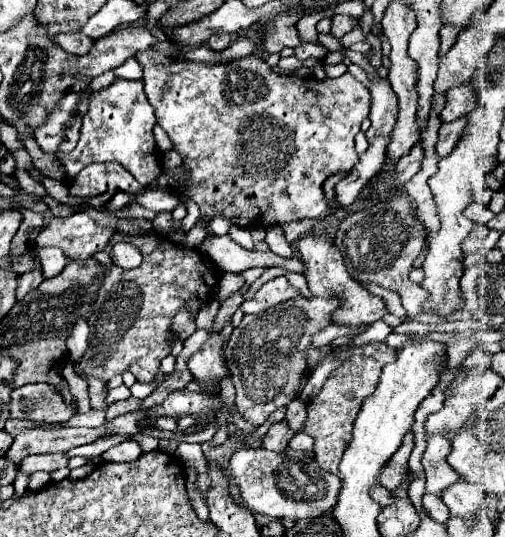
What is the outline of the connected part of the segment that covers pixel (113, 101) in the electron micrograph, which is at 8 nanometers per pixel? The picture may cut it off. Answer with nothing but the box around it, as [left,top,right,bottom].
[57,78,163,186]

